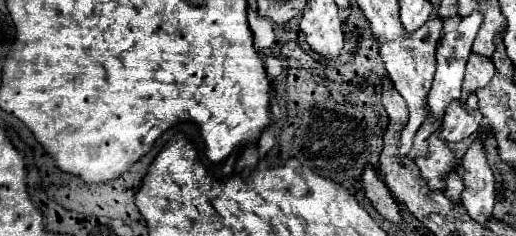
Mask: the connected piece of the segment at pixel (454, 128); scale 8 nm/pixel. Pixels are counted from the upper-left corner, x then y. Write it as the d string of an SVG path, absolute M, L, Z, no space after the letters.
M475 93L467 98L465 107L468 110L462 108L458 100L448 106L448 112L444 116L444 130L440 132L442 140L460 142L478 130L481 114L478 111L478 98Z

